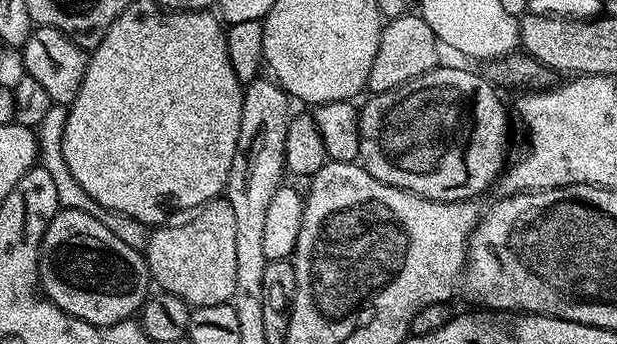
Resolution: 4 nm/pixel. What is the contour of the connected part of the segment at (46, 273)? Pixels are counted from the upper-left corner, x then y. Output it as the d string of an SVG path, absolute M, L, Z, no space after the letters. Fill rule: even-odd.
M59 208L38 252L38 280L51 303L70 317L105 327L133 318L152 289L146 258L92 215Z

